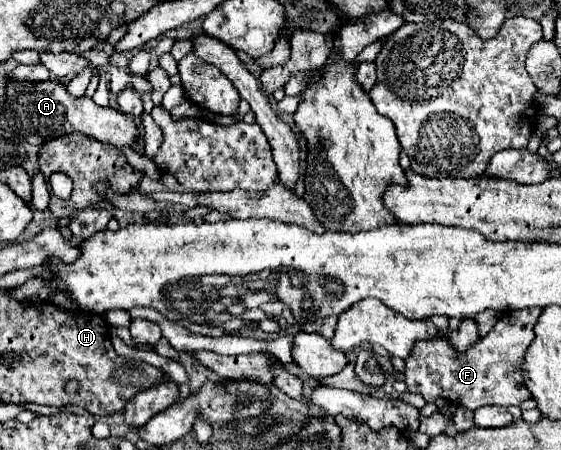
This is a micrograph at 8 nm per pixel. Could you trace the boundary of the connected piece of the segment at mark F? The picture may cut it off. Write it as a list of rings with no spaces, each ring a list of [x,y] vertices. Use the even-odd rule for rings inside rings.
[[[540,309],[504,313],[492,331],[466,353],[454,351],[442,333],[434,341],[418,341],[406,359],[404,383],[408,391],[422,395],[428,403],[442,397],[470,411],[476,411],[484,405],[520,405],[522,401],[530,399],[530,391],[526,389],[522,377],[522,361],[526,349],[534,341],[534,325],[540,313]]]

